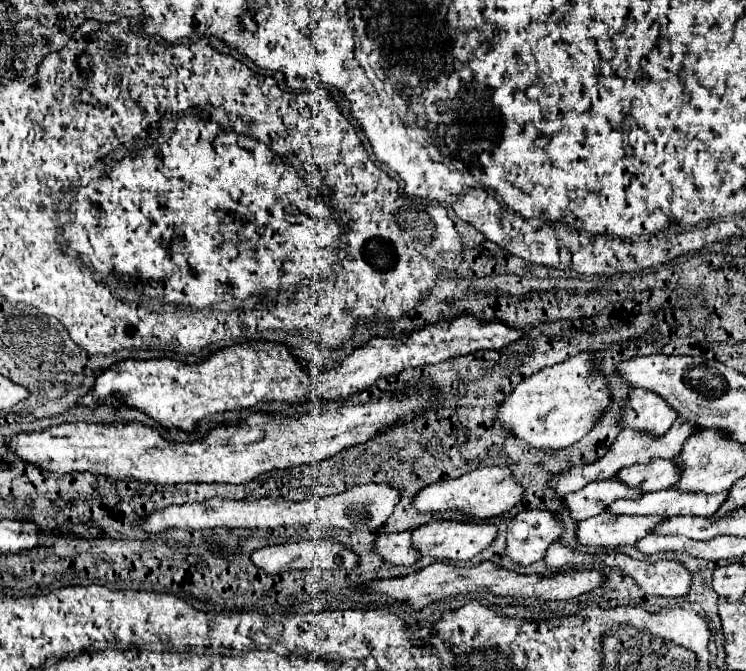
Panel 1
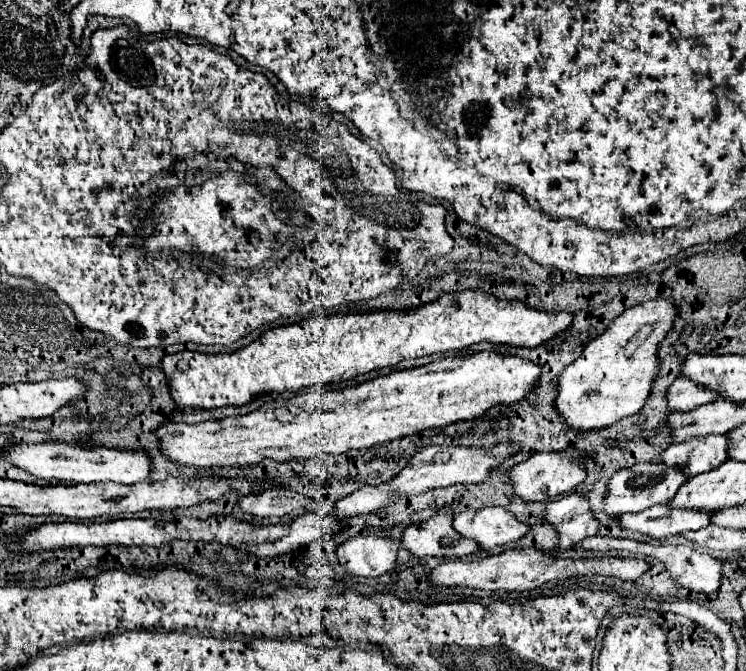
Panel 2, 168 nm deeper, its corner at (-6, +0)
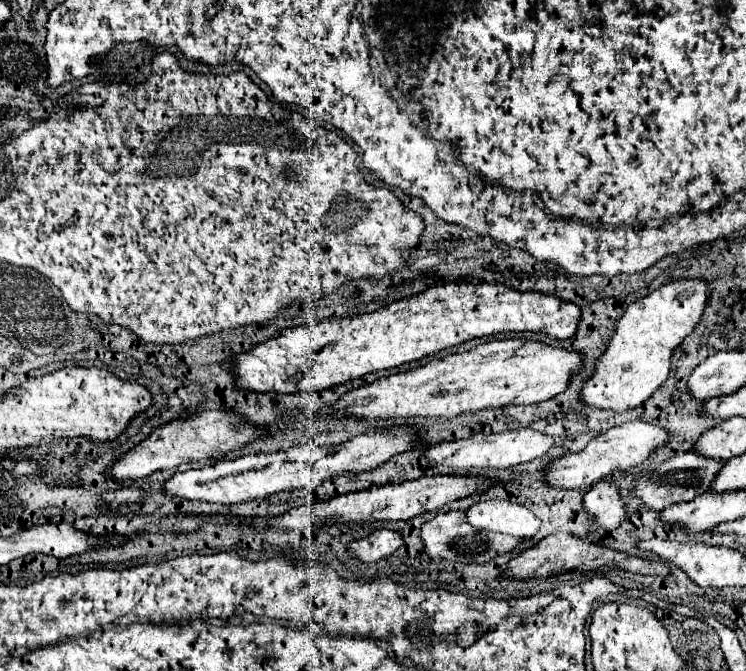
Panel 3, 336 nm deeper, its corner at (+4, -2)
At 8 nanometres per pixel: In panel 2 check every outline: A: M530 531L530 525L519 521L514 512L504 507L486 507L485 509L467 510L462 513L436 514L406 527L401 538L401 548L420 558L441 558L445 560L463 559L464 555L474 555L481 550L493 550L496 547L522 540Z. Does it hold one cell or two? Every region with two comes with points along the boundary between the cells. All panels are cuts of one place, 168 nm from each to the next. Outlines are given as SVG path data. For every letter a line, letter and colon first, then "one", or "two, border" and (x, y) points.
A: two, border (455, 515), (452, 525), (467, 538), (472, 538), (481, 549)

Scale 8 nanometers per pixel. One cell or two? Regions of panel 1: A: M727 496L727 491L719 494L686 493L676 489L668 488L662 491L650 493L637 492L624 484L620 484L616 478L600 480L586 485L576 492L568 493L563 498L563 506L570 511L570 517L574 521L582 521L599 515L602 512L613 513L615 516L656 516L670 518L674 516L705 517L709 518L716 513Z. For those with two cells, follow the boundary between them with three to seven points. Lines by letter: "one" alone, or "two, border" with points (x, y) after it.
A: two, border (642, 495), (613, 500), (604, 509), (605, 511)

